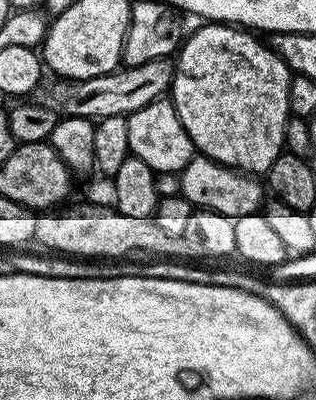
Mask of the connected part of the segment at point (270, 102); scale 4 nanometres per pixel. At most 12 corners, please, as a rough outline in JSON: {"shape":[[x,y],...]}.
{"shape":[[200,24],[170,100],[193,147],[253,176],[285,149],[293,73]]}

